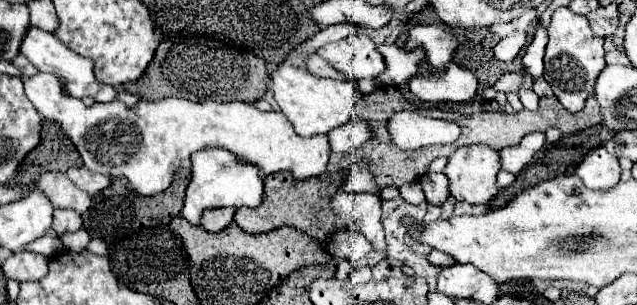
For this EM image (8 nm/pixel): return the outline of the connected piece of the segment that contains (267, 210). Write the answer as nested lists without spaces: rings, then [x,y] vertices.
[[[278,171],[264,179],[264,201],[256,209],[238,209],[234,221],[248,233],[268,233],[278,227],[296,227],[316,241],[326,241],[332,231],[342,227],[340,217],[330,211],[330,201],[342,189],[346,177],[342,171],[324,173],[310,179],[294,179],[288,171]]]

